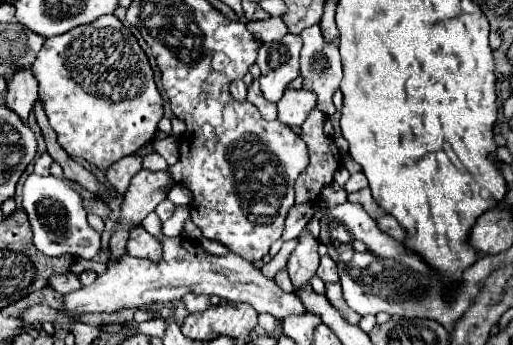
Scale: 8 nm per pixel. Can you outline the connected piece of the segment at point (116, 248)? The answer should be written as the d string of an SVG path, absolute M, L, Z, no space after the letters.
M138 171L132 181L128 191L124 193L122 201L122 215L120 215L120 225L112 233L110 239L109 260L119 259L126 255L126 239L130 227L142 223L142 219L152 213L158 203L162 203L168 197L170 185L174 185L174 179L170 171Z

